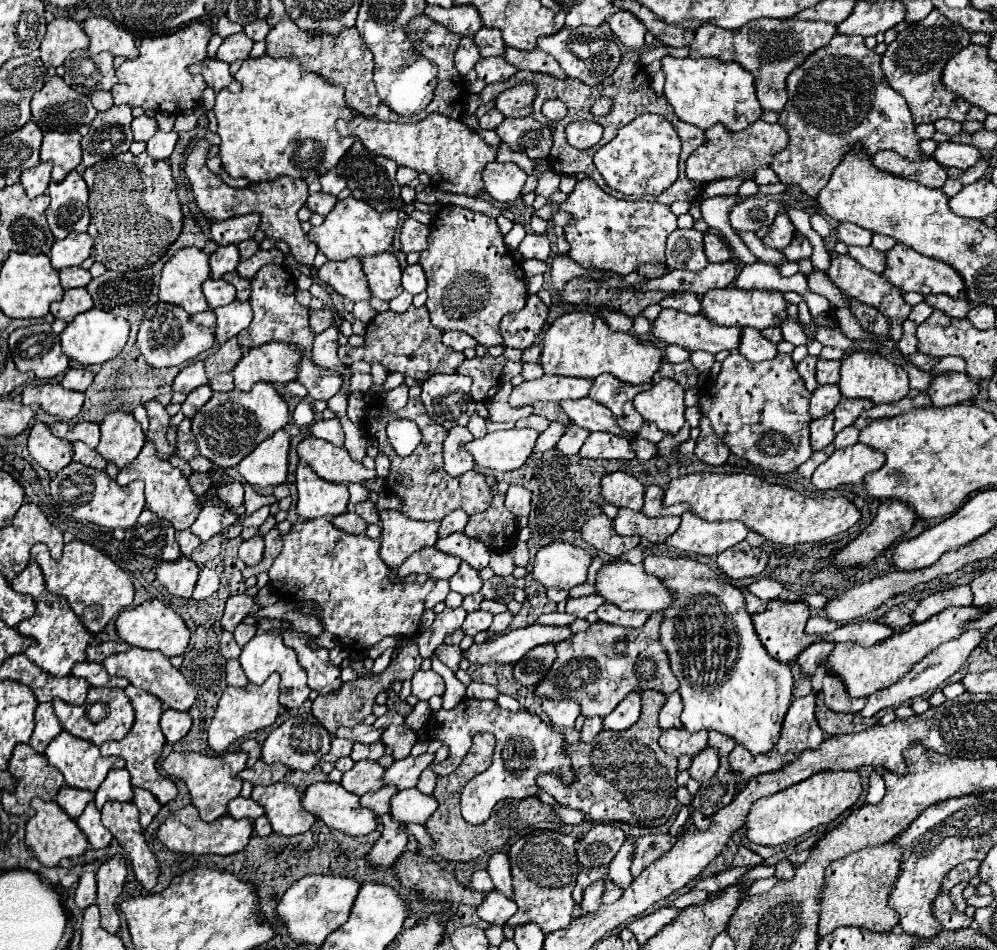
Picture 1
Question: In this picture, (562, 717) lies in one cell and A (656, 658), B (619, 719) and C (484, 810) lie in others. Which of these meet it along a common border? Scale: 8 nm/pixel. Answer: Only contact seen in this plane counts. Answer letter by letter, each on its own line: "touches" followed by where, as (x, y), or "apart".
A: touches (566, 698)
B: apart
C: touches (554, 726)

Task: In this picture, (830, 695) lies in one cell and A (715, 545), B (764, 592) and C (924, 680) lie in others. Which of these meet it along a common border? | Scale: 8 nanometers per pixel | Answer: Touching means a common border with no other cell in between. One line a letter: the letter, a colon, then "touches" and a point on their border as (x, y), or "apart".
A: apart
B: apart
C: touches (864, 705)

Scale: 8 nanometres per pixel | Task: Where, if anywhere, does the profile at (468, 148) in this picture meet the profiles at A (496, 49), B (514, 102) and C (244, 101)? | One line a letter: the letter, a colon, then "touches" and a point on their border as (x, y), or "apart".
A: apart
B: apart
C: touches (340, 132)

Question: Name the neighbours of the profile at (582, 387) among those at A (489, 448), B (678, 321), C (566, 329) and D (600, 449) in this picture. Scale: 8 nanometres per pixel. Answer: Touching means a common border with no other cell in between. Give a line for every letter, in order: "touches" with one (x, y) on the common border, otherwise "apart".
A: apart
B: apart
C: touches (568, 376)
D: apart

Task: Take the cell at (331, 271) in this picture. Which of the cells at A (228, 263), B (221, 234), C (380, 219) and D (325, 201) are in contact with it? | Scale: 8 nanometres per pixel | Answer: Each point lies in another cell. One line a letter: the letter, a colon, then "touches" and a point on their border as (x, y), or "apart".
A: apart
B: apart
C: touches (345, 259)
D: apart

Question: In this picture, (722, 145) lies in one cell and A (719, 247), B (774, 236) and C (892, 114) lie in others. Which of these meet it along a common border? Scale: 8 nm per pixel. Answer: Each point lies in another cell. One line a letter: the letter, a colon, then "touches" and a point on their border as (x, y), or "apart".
A: apart
B: apart
C: touches (786, 142)

